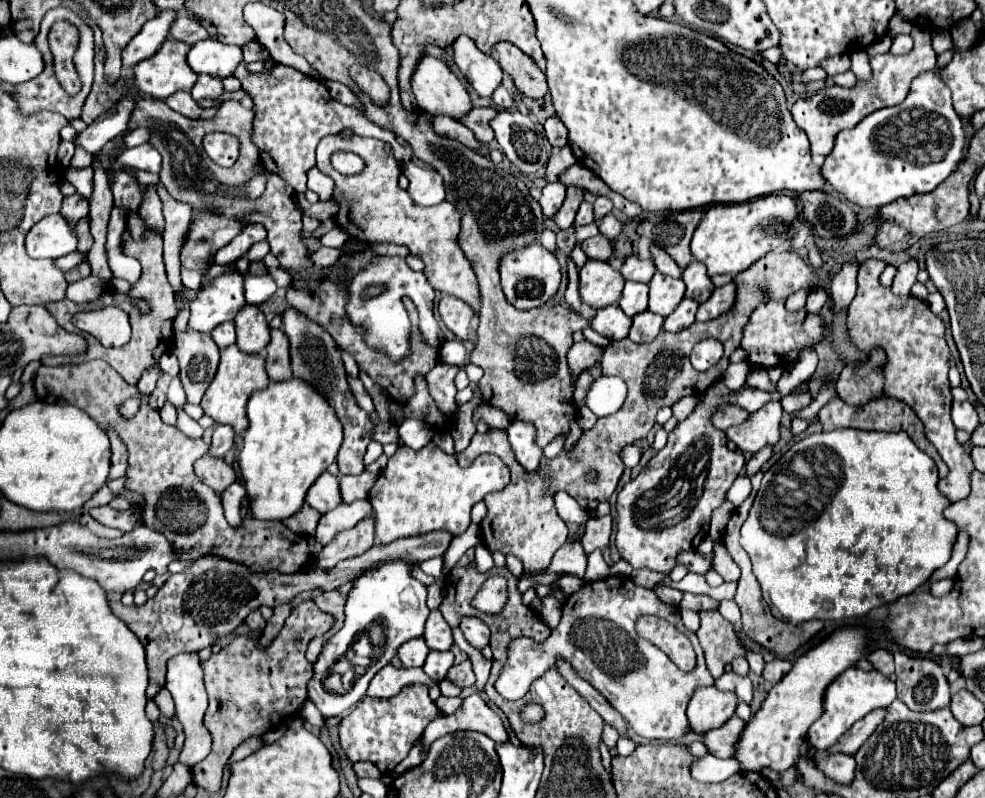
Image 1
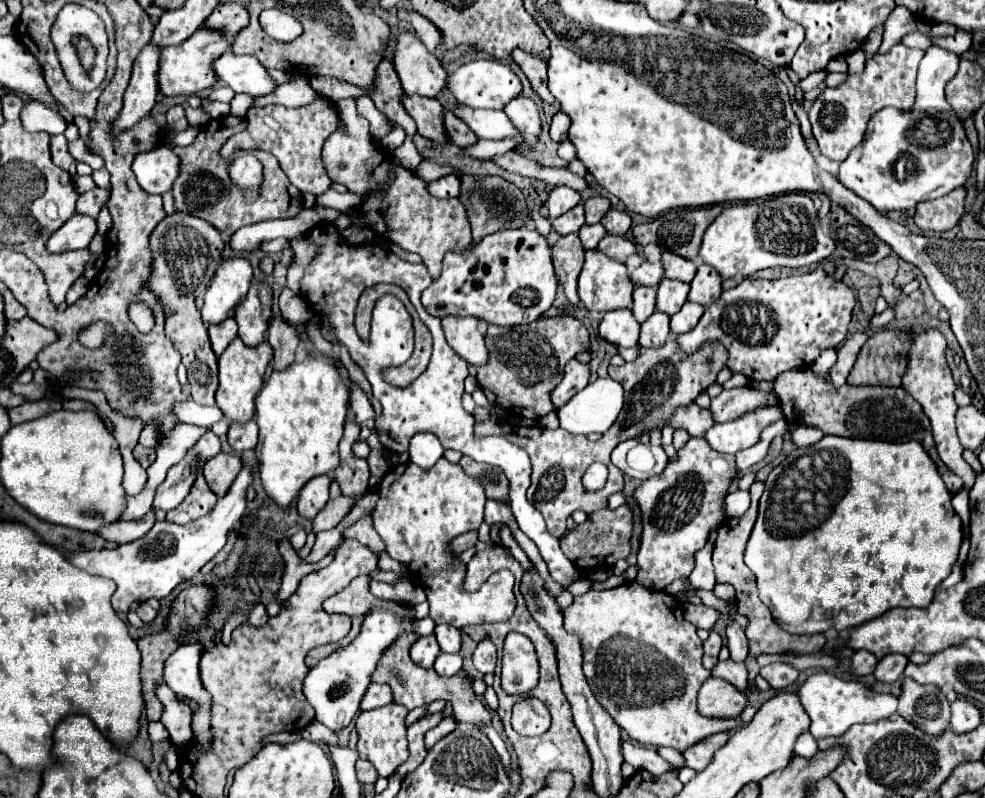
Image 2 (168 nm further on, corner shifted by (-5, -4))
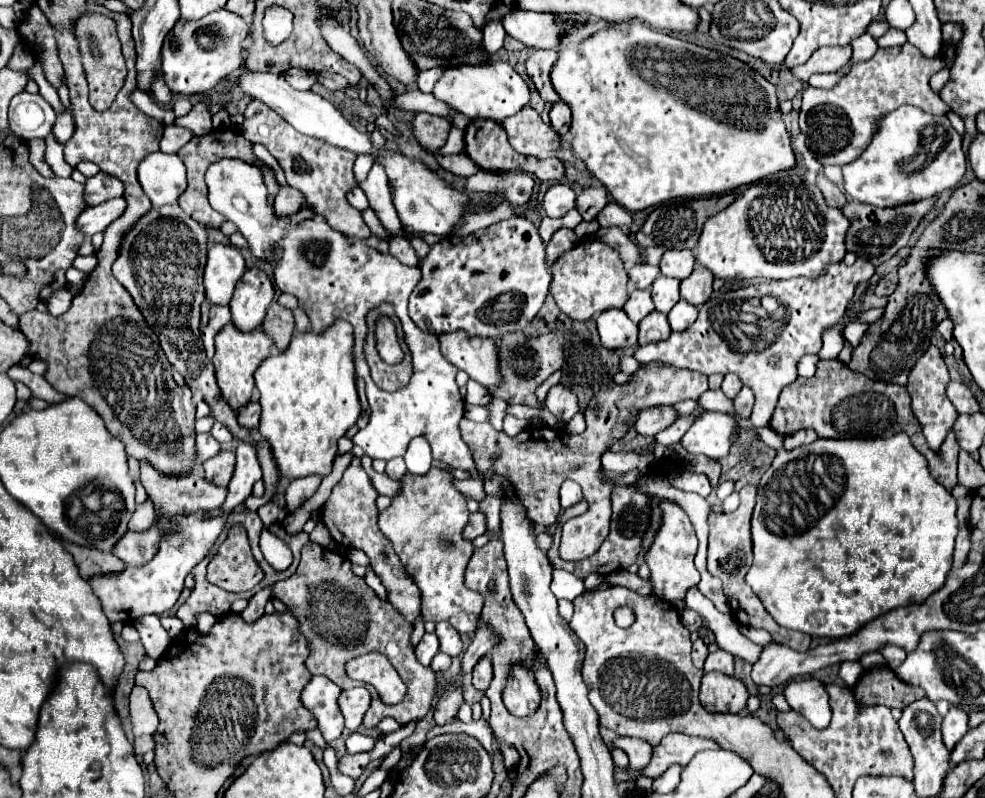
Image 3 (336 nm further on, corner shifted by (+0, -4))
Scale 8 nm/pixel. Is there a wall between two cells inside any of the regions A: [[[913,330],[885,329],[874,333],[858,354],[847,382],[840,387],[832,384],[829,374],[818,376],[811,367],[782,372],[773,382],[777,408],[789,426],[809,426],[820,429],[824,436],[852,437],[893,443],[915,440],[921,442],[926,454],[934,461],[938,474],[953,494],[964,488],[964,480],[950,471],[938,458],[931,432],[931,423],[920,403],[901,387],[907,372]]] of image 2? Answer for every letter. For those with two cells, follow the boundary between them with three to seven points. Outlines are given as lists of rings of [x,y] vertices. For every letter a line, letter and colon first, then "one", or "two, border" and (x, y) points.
A: two, border (847, 381), (849, 384), (854, 385), (900, 386)

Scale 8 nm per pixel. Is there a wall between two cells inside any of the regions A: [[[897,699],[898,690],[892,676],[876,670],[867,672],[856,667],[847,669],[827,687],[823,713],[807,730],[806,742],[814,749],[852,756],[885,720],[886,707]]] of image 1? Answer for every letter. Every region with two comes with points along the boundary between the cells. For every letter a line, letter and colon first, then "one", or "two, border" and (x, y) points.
A: two, border (885, 708), (874, 708), (857, 720), (837, 745), (828, 750)

